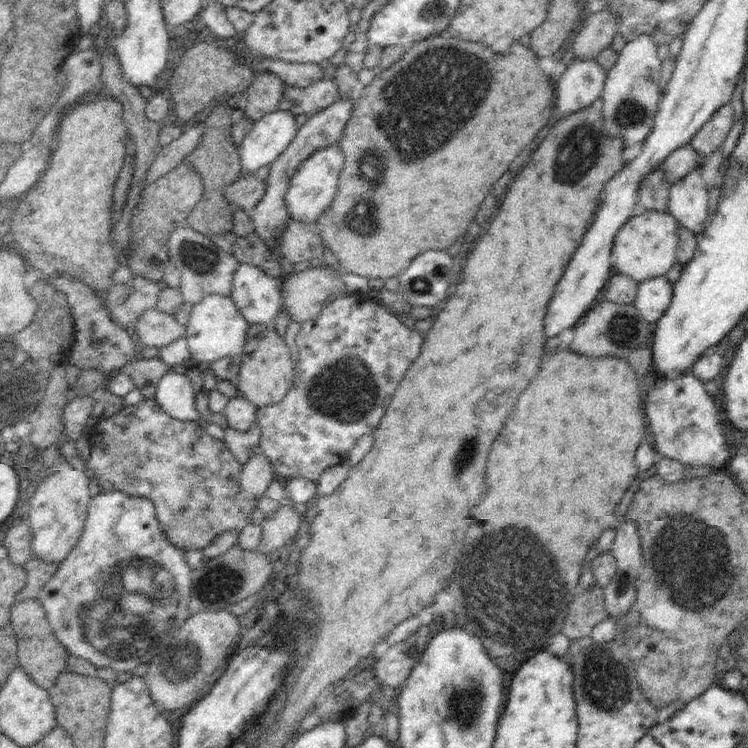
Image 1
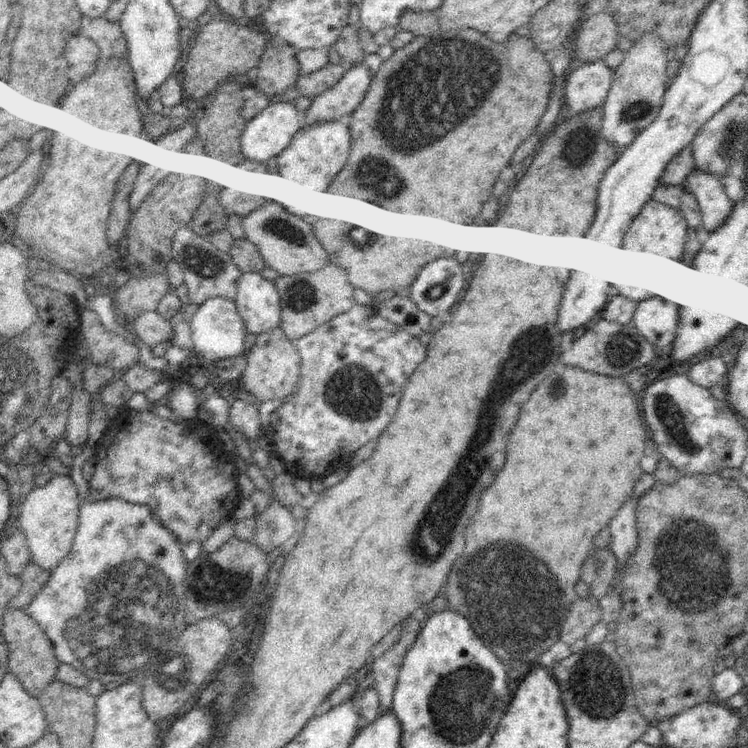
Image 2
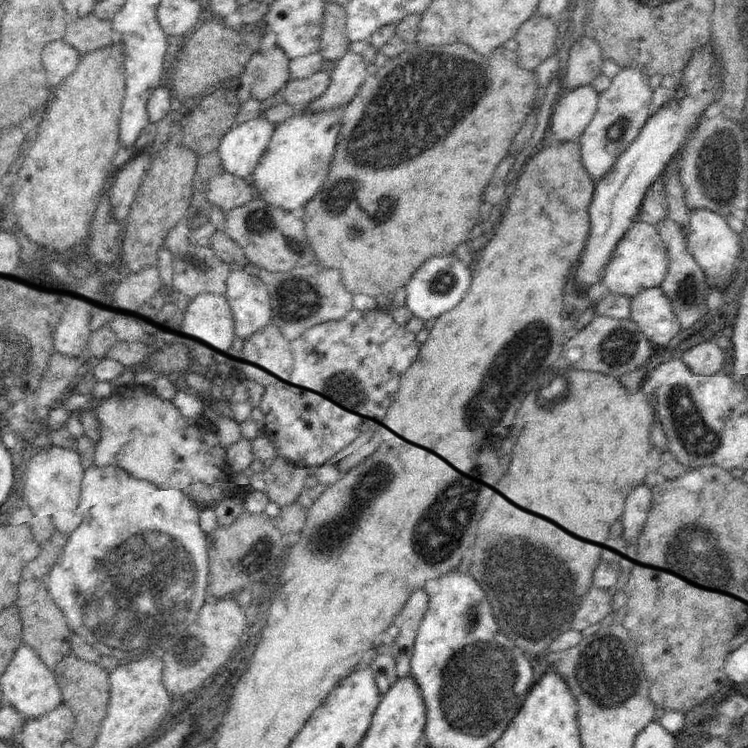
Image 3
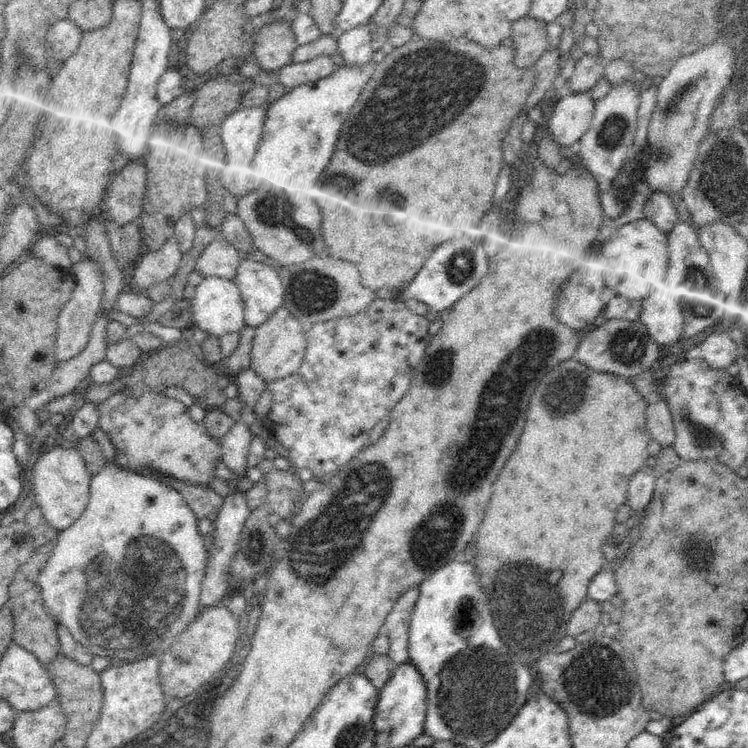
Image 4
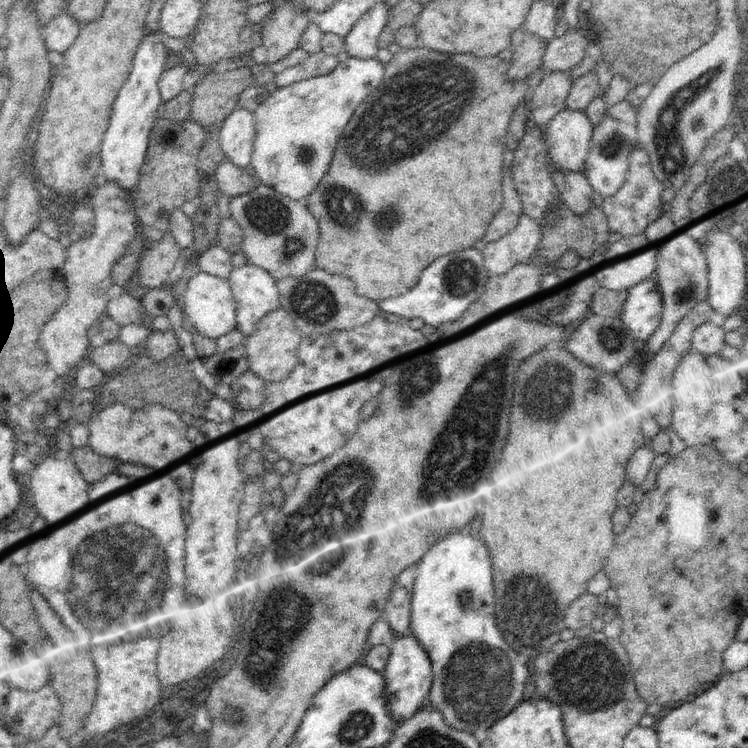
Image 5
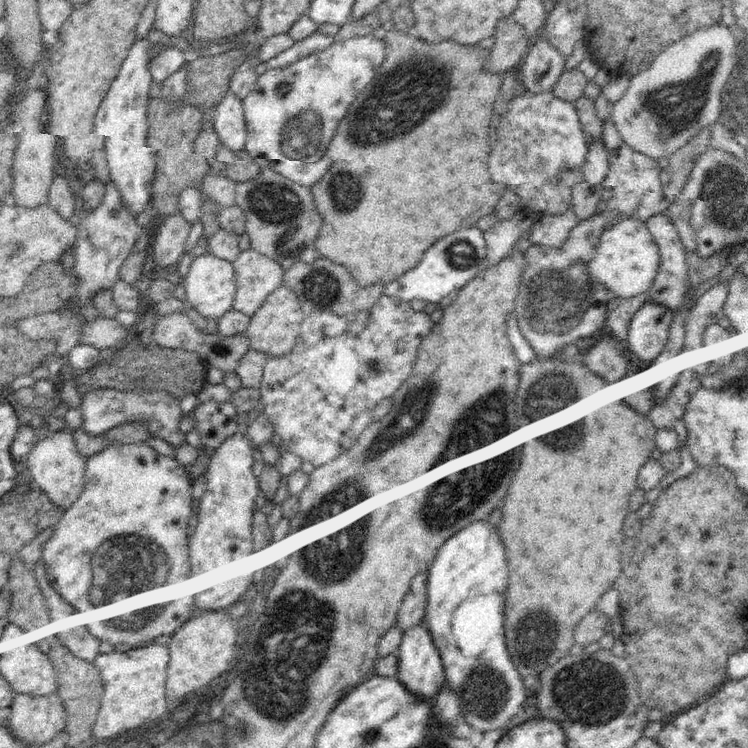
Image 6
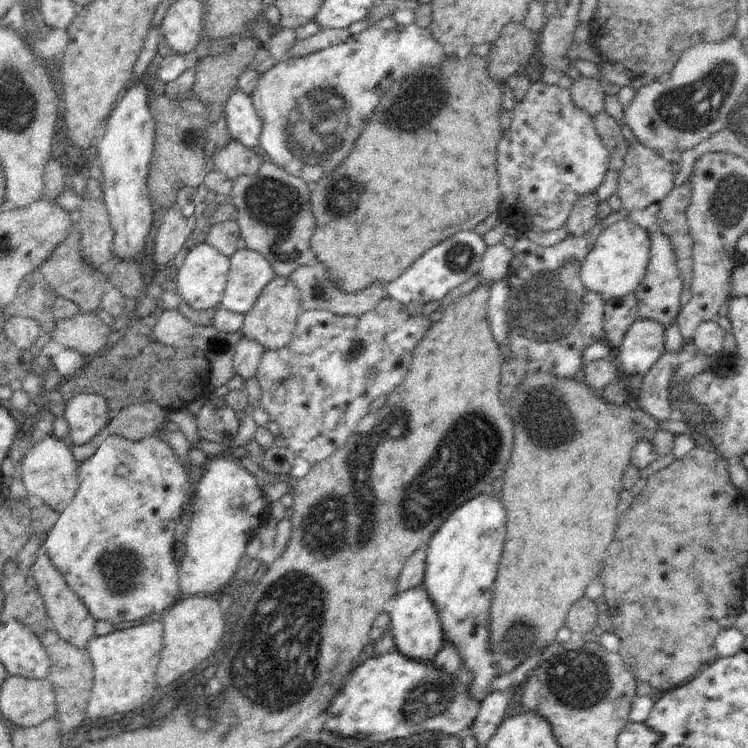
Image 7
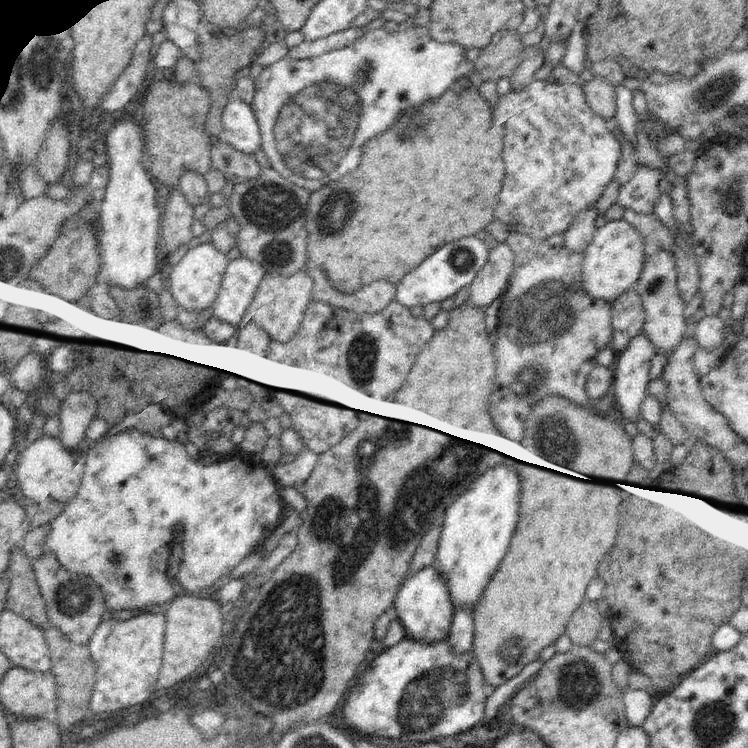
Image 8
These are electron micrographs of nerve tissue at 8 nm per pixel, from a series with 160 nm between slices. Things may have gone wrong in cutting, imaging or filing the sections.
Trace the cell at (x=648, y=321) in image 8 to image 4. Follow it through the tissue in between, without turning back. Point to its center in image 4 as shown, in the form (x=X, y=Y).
(x=660, y=209)

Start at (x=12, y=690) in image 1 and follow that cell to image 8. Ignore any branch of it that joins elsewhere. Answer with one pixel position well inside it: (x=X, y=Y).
(x=25, y=645)

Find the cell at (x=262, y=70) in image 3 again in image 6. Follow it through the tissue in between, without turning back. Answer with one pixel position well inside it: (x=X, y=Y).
(x=282, y=3)

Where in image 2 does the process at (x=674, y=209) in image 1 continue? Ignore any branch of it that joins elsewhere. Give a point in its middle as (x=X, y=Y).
(x=707, y=189)

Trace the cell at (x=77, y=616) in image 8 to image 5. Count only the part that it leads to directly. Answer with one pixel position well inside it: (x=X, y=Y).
(x=52, y=624)

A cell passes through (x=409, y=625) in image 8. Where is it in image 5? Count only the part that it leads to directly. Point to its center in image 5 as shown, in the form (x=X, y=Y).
(x=409, y=676)

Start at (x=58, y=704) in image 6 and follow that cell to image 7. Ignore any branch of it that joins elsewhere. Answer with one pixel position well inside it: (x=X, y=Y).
(x=23, y=701)

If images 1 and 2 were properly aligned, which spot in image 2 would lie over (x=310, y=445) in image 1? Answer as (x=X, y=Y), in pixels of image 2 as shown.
(x=314, y=447)

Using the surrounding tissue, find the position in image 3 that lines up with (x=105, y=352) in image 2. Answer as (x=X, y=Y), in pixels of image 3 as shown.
(x=104, y=334)

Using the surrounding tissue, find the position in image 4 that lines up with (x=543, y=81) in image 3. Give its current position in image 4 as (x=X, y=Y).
(x=549, y=76)

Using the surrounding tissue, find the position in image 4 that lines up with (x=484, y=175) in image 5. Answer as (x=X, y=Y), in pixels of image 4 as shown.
(x=480, y=164)

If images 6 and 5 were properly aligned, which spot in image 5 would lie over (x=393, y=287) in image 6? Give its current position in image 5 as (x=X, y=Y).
(x=391, y=306)

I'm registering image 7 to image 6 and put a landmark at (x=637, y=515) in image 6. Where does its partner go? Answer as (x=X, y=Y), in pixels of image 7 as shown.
(x=629, y=501)

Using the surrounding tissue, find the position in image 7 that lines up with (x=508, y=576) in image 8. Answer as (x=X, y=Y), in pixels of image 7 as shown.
(x=506, y=575)

